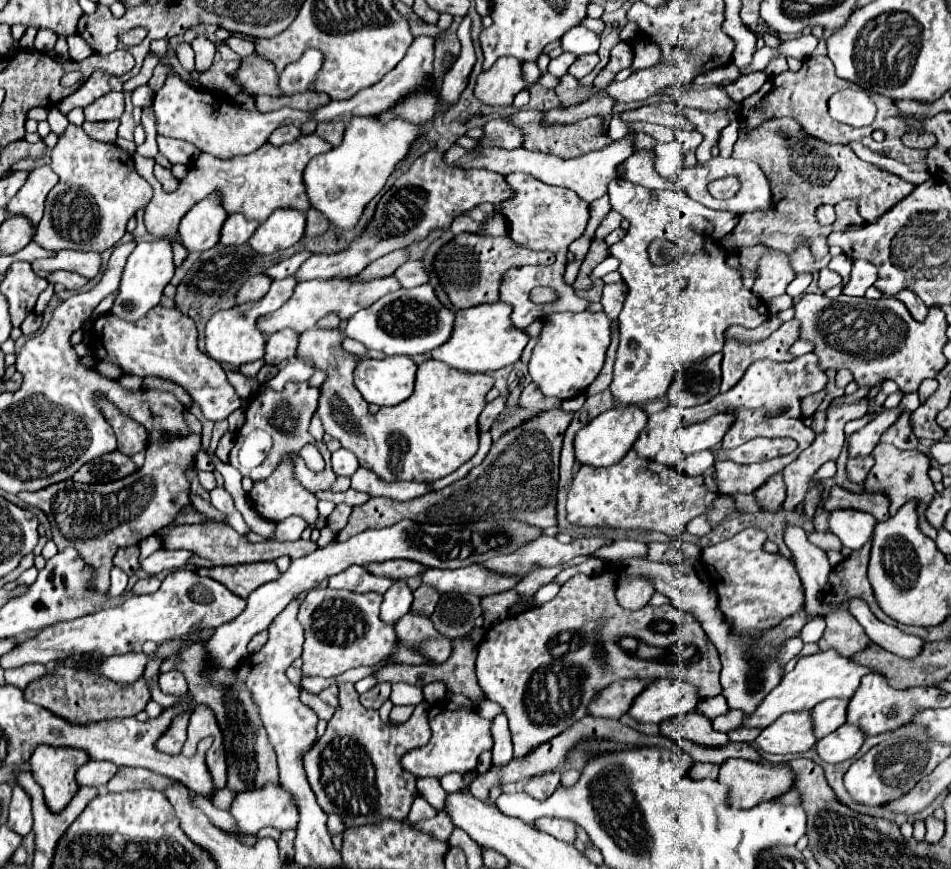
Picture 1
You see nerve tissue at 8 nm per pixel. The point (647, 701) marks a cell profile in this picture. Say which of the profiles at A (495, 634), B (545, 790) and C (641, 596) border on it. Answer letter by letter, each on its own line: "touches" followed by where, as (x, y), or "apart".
A: touches (681, 679)
B: apart
C: apart

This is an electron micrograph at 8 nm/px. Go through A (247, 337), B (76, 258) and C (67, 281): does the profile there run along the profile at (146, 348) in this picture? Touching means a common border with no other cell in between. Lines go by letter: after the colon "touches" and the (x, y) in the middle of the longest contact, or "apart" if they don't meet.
A: touches (214, 360)
B: apart
C: apart

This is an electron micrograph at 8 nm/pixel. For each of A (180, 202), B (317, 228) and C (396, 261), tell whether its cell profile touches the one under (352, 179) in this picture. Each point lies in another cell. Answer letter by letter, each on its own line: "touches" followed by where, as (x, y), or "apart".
A: touches (302, 173)
B: touches (322, 215)
C: apart

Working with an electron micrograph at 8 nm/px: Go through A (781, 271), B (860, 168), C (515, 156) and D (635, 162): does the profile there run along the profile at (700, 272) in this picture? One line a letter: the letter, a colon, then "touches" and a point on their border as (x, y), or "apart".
A: touches (756, 297)
B: touches (725, 249)
C: touches (608, 184)
D: touches (631, 181)

